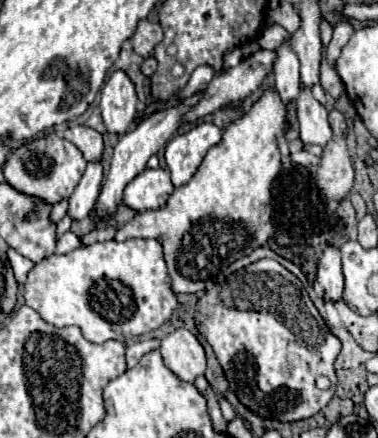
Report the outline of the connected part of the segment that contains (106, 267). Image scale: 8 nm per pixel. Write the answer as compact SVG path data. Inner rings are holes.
M132 238L126 242L98 242L92 246L80 246L64 256L50 256L36 264L26 280L24 292L26 304L34 308L48 324L56 328L80 326L82 334L90 342L106 342L106 340L130 340L142 334L148 334L162 326L176 308L176 296L170 288L170 276L166 272L166 262L162 260L162 246L158 240Z

